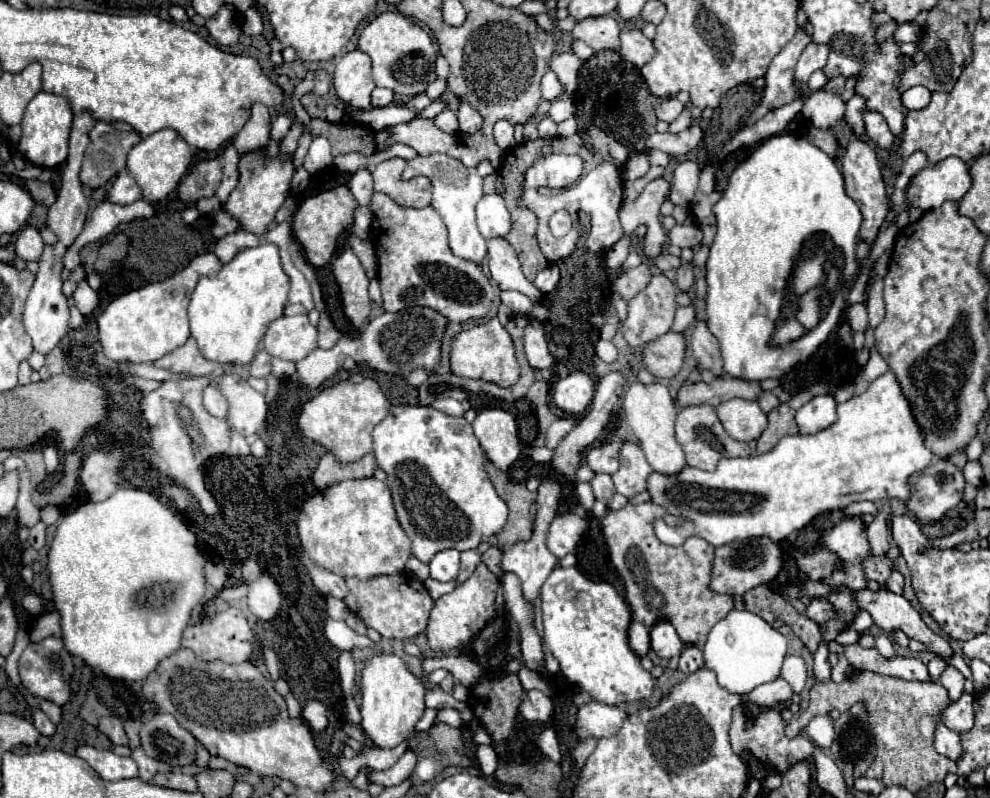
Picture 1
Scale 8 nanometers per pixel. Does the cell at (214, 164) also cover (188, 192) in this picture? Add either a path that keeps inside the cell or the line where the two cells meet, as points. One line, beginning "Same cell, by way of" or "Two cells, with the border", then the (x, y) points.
Same cell, by way of (191, 188)

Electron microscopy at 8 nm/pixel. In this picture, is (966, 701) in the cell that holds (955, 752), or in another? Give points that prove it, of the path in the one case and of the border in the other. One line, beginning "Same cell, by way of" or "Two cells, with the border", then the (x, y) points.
Two cells, with the border (941, 718), (947, 728), (960, 735)

